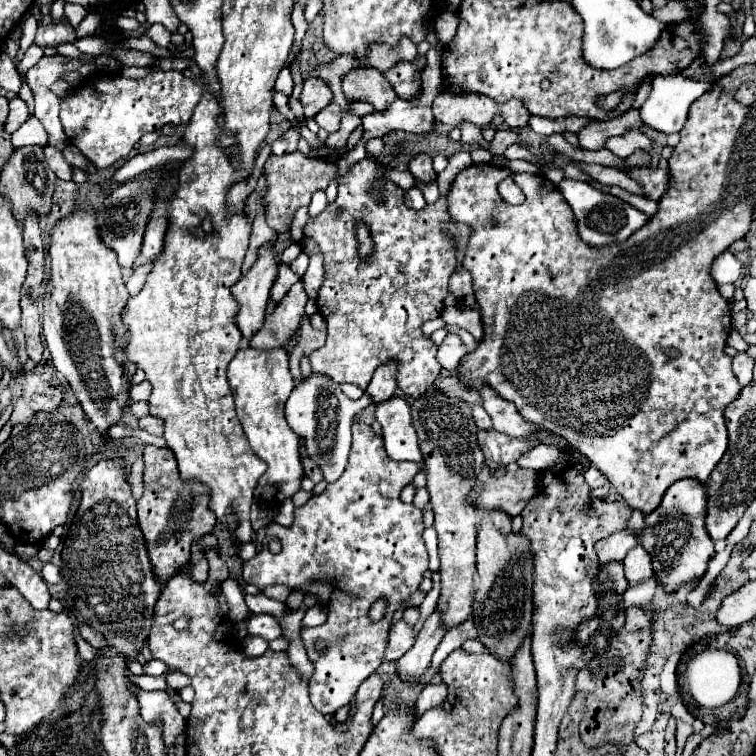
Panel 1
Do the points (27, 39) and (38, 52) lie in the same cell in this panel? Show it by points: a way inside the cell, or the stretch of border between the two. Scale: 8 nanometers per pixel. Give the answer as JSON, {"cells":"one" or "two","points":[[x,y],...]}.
{"cells":"two","points":[[18,68],[24,55],[26,54],[26,51],[28,50],[28,47],[30,47],[30,45],[32,45],[32,43],[36,41]]}

